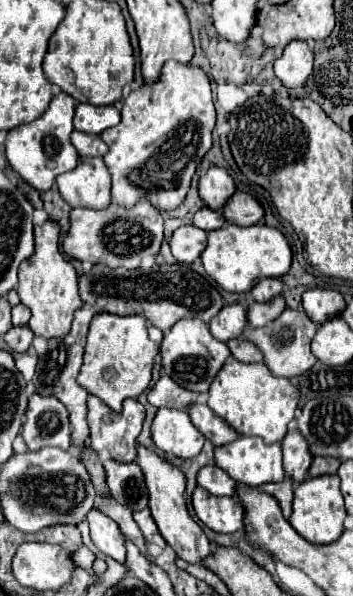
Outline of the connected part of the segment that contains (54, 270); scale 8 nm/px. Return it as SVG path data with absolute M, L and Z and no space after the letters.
M46 222L44 226L36 228L34 236L36 236L36 254L30 260L22 262L16 292L22 304L26 304L32 310L32 318L28 322L32 332L36 336L42 336L44 340L62 338L66 336L66 332L70 332L74 312L82 306L82 298L78 296L78 276L74 266L60 252L58 246L60 226L56 222Z

